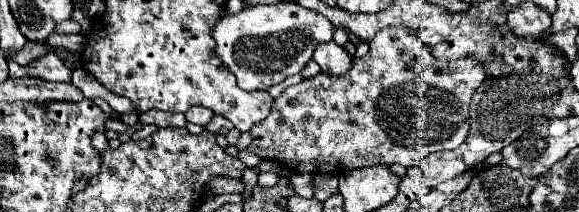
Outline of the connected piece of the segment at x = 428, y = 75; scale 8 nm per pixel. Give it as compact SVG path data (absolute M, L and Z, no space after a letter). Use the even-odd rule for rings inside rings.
M388 27L384 31L380 31L380 35L376 35L370 43L370 51L364 57L354 57L354 65L348 73L344 75L326 75L326 73L318 73L316 77L304 79L298 85L288 87L280 97L274 99L272 103L272 111L266 119L262 119L260 123L256 123L250 129L252 135L252 143L250 143L250 151L258 157L268 157L274 159L278 163L282 163L286 169L296 171L296 173L324 173L324 175L342 175L346 171L354 171L354 169L362 169L362 167L370 167L370 165L392 165L392 163L400 163L404 167L410 167L414 163L418 163L420 159L424 159L426 155L434 153L434 151L444 151L444 149L456 149L464 143L466 135L468 135L468 107L470 107L470 99L472 93L476 91L476 87L480 87L480 83L486 79L486 71L480 63L474 63L474 59L460 59L460 61L444 61L444 59L434 59L432 53L424 47L424 43L420 43L420 39L416 39L408 29L404 27Z

